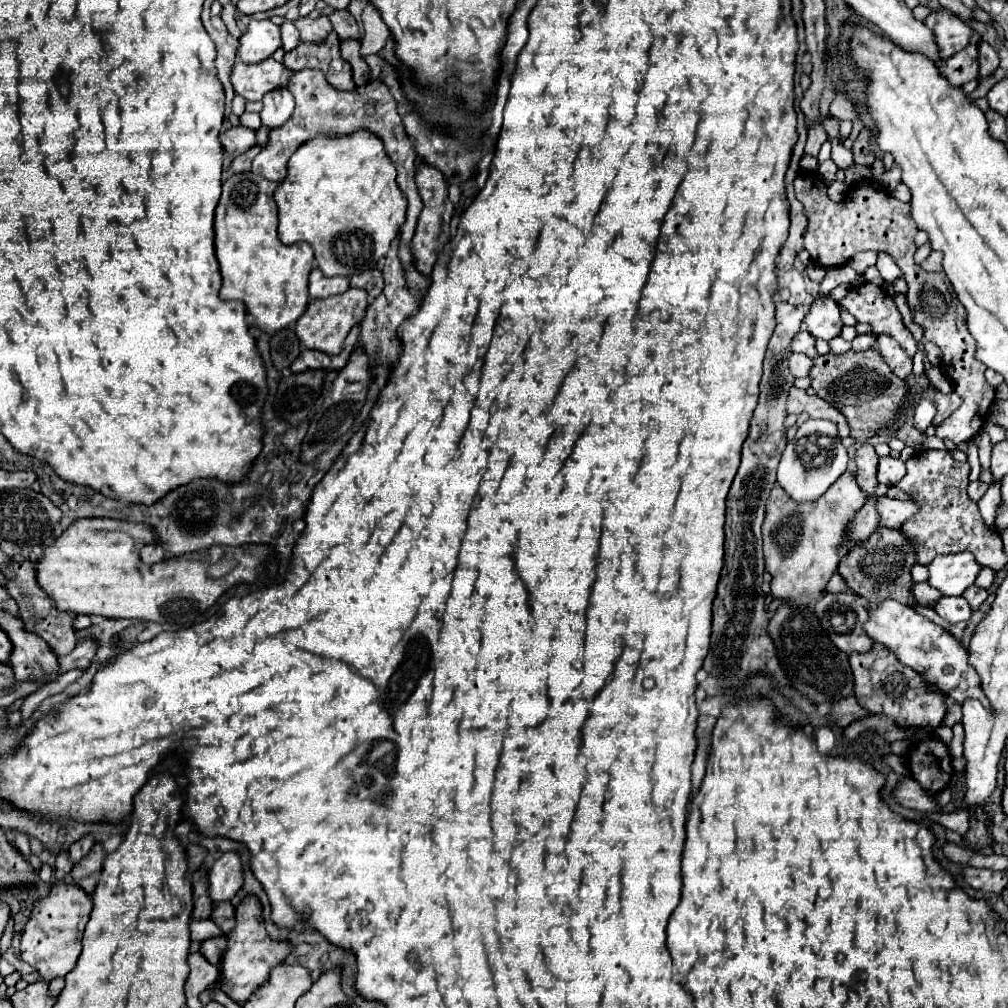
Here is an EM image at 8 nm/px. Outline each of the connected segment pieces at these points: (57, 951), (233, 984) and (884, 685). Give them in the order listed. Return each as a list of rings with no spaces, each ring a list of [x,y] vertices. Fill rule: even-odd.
[[[59,880],[45,898],[39,898],[35,902],[29,914],[25,932],[21,936],[21,958],[31,964],[45,980],[65,976],[75,968],[81,954],[81,936],[91,910],[93,900],[83,888]]]
[[[247,896],[239,902],[237,910],[235,910],[235,928],[229,932],[227,936],[227,950],[223,954],[221,960],[221,990],[233,998],[237,1004],[247,1002],[247,998],[251,998],[251,994],[263,986],[263,982],[267,982],[269,972],[283,962],[283,958],[287,958],[291,954],[291,942],[273,942],[271,936],[265,930],[265,922],[263,922],[263,908],[261,904],[255,900],[247,906]]]
[[[873,644],[869,652],[853,652],[849,656],[849,664],[855,676],[855,698],[857,702],[869,710],[871,714],[885,714],[895,720],[899,726],[917,726],[917,728],[939,728],[945,714],[945,694],[941,690],[931,690],[921,674],[917,674],[911,668],[903,668],[903,664],[895,658],[891,650],[887,650],[881,644]]]

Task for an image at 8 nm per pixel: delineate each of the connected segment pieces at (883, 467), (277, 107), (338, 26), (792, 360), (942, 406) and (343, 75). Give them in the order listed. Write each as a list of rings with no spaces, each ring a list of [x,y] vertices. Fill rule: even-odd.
[[[891,456],[879,458],[879,468],[877,468],[877,480],[885,486],[897,484],[905,476],[905,462],[895,460]]]
[[[287,88],[267,92],[263,96],[263,110],[261,110],[263,126],[267,126],[271,130],[283,126],[293,114],[293,106],[295,106],[295,102]]]
[[[335,10],[335,12],[329,16],[329,20],[331,20],[333,30],[339,34],[341,40],[361,40],[357,22],[355,22],[355,18],[351,16],[349,10]]]
[[[789,354],[787,358],[787,366],[789,366],[789,372],[795,376],[795,378],[803,378],[807,376],[809,368],[811,368],[811,358],[807,358],[805,354]]]
[[[929,388],[929,390],[925,390],[925,394],[923,396],[929,396],[931,400],[935,400],[935,404],[937,404],[937,416],[935,416],[935,420],[933,420],[933,424],[935,426],[939,426],[963,400],[959,398],[959,394],[957,392],[951,392],[951,394],[941,394],[941,392],[935,392],[933,388]]]
[[[343,68],[341,72],[333,72],[333,74],[329,74],[329,82],[331,82],[337,90],[353,90],[353,88],[355,88],[351,68]]]

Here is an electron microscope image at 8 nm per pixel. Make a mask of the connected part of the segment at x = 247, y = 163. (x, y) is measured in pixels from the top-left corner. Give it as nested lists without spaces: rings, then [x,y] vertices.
[[[253,146],[251,150],[247,150],[245,154],[241,154],[241,156],[237,156],[233,162],[231,162],[231,168],[233,168],[233,172],[235,174],[239,174],[239,172],[249,172],[251,170],[251,162],[253,162],[253,158],[259,154],[259,146]]]

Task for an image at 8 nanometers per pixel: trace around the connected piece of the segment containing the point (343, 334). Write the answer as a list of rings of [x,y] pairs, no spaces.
[[[349,288],[343,294],[335,294],[323,300],[309,300],[305,314],[295,324],[295,334],[301,340],[301,344],[309,350],[319,350],[329,356],[339,354],[343,350],[343,340],[347,338],[349,330],[363,320],[365,308],[367,308],[367,292],[359,288]]]

